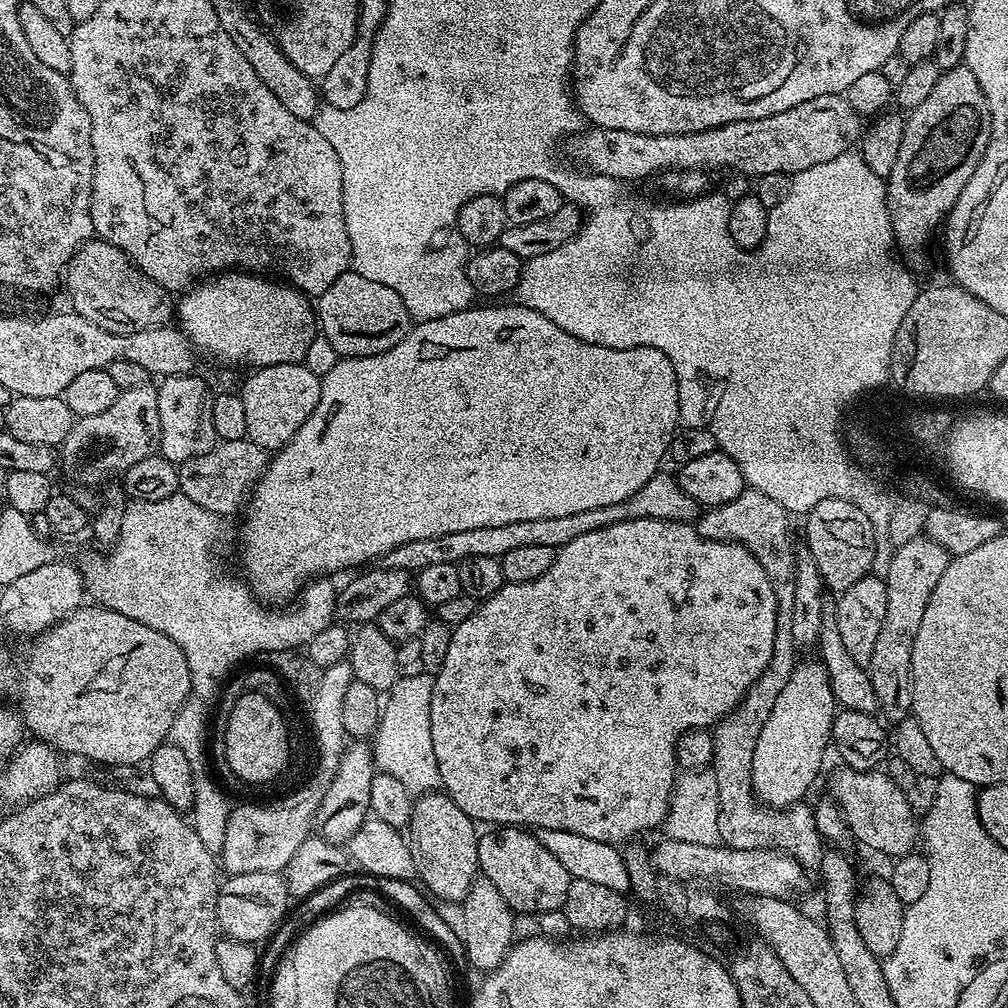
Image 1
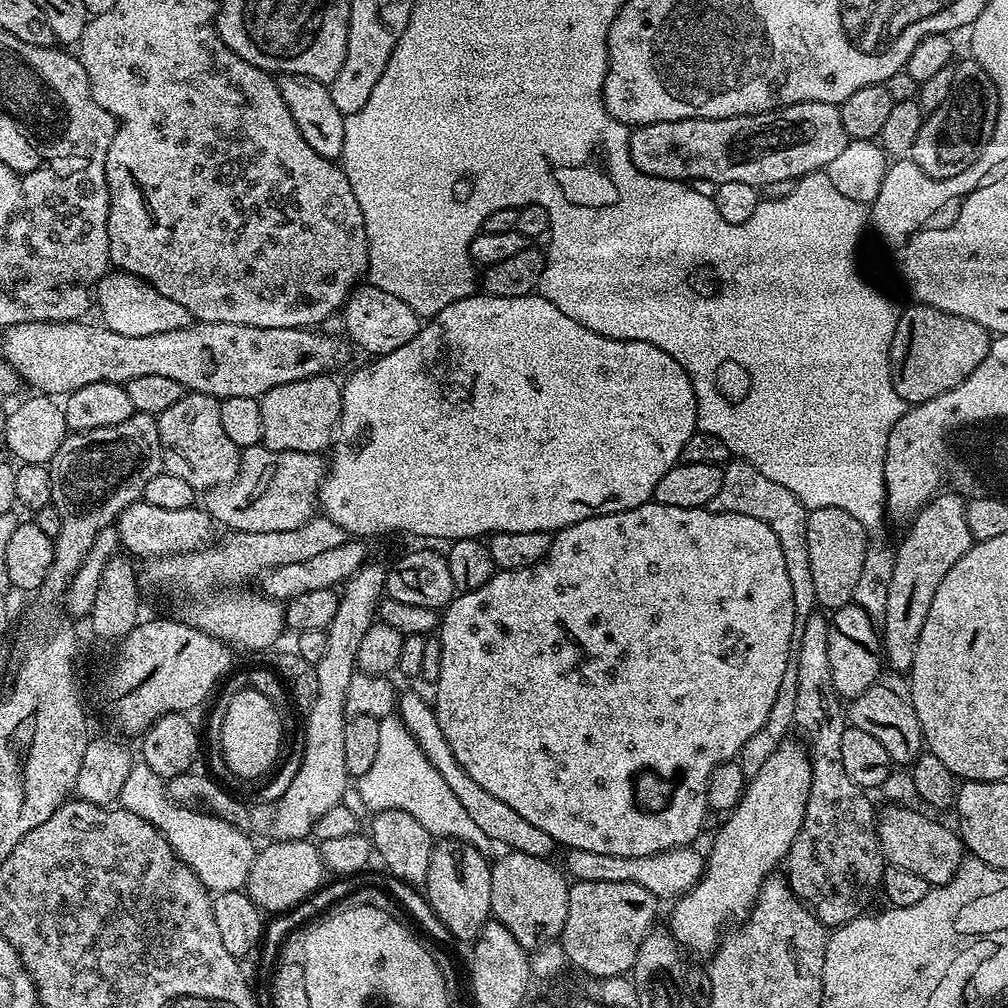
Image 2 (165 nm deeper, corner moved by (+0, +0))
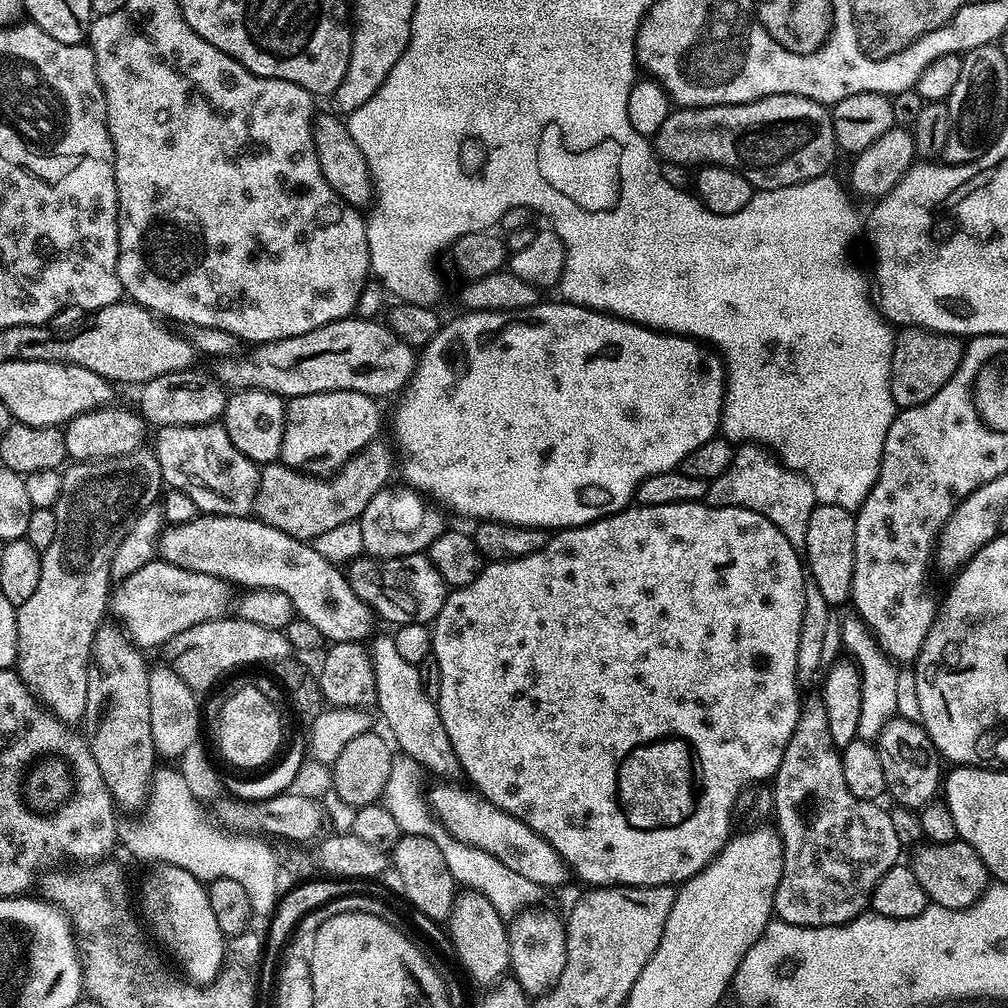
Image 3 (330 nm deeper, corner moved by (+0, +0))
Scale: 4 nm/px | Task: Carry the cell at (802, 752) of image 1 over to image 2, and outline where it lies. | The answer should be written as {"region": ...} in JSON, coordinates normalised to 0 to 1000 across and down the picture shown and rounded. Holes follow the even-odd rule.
{"region":[[[786,732],[779,733],[756,756],[756,764],[752,764],[741,775],[738,790],[725,806],[721,807],[718,818],[706,837],[706,842],[700,845],[700,860],[694,874],[684,883],[680,889],[666,898],[667,910],[661,914],[667,930],[676,941],[687,944],[699,944],[705,946],[710,943],[710,938],[716,932],[719,924],[718,917],[725,918],[734,915],[741,910],[750,898],[750,892],[754,886],[754,880],[758,874],[771,864],[770,856],[781,850],[782,844],[786,842],[788,831],[796,819],[796,812],[800,808],[800,792],[804,792],[804,772],[806,771],[806,753],[802,750],[802,743],[797,737],[789,738]]]}

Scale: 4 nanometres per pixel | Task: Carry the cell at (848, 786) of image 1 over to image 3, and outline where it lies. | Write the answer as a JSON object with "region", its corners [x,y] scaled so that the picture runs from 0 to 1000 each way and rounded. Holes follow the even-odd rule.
{"region":[[[949,831],[938,837],[917,835],[906,845],[909,846],[903,852],[903,860],[911,867],[911,875],[915,875],[915,883],[919,883],[926,897],[934,897],[936,901],[957,901],[971,893],[976,882],[981,880],[980,861],[956,833]]]}

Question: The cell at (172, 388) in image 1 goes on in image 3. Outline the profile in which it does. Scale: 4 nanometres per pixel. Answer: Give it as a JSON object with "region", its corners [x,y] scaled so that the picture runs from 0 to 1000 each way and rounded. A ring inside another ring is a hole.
{"region":[[[211,419],[194,422],[165,422],[154,431],[153,447],[157,454],[160,477],[167,484],[181,486],[194,503],[195,509],[207,512],[245,512],[253,505],[254,491],[258,485],[258,464],[224,431],[221,420]]]}

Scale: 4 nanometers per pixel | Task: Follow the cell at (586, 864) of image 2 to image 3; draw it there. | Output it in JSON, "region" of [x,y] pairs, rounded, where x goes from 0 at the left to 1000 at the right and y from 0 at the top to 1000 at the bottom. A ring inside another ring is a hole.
{"region":[[[437,776],[434,779],[427,786],[430,805],[452,833],[490,847],[498,859],[506,859],[510,867],[518,867],[518,871],[530,875],[537,882],[552,881],[563,875],[565,870],[563,856],[556,850],[554,843],[550,843],[550,839],[546,839],[546,835],[542,835],[540,829],[535,829],[529,821],[522,819],[522,815],[510,812],[505,806],[499,806],[471,784],[452,782],[456,780],[448,776]]]}

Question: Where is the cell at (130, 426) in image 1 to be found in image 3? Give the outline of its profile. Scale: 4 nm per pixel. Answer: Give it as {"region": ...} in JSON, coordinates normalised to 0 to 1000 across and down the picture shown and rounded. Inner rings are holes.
{"region":[[[147,442],[137,443],[129,450],[109,452],[104,456],[71,458],[63,465],[62,484],[54,505],[58,514],[58,530],[54,530],[54,538],[50,538],[50,542],[40,553],[38,581],[35,582],[34,589],[16,604],[18,641],[14,663],[20,668],[20,676],[40,698],[63,719],[75,720],[83,713],[87,657],[91,653],[93,629],[104,616],[109,603],[113,550],[139,509],[150,500],[156,499],[160,492],[157,454]]]}

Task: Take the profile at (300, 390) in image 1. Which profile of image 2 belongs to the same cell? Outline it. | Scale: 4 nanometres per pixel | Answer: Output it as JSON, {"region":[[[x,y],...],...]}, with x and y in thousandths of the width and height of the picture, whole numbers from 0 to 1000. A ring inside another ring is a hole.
{"region":[[[318,371],[296,379],[284,379],[280,383],[272,383],[272,387],[264,387],[264,391],[257,394],[260,439],[263,444],[277,448],[292,446],[320,449],[321,443],[330,439],[339,407],[339,381],[336,376],[328,377],[327,374]]]}

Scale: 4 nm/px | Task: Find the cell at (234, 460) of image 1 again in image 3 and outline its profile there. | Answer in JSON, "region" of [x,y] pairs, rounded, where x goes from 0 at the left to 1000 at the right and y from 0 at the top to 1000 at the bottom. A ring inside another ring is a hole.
{"region":[[[370,438],[358,448],[353,448],[322,476],[317,472],[305,472],[305,467],[285,464],[277,458],[261,461],[258,464],[258,485],[254,491],[253,515],[303,538],[313,537],[315,530],[323,530],[323,526],[331,526],[331,522],[339,522],[348,516],[356,517],[367,494],[382,484],[386,479],[385,471],[391,468],[390,447],[384,439],[377,439]]]}

